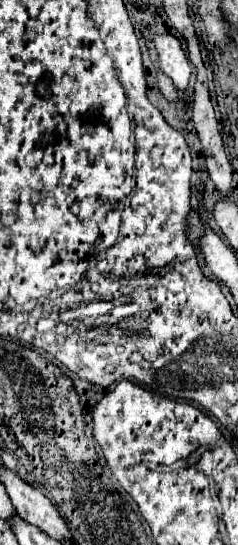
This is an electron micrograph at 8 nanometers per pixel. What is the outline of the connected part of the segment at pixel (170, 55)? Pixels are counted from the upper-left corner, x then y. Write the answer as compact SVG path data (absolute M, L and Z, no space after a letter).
M166 32L160 36L154 36L154 44L156 44L158 56L160 56L160 66L162 66L164 74L172 78L174 86L180 92L186 90L190 74L192 74L192 66L190 66L186 50L182 48L180 38Z

